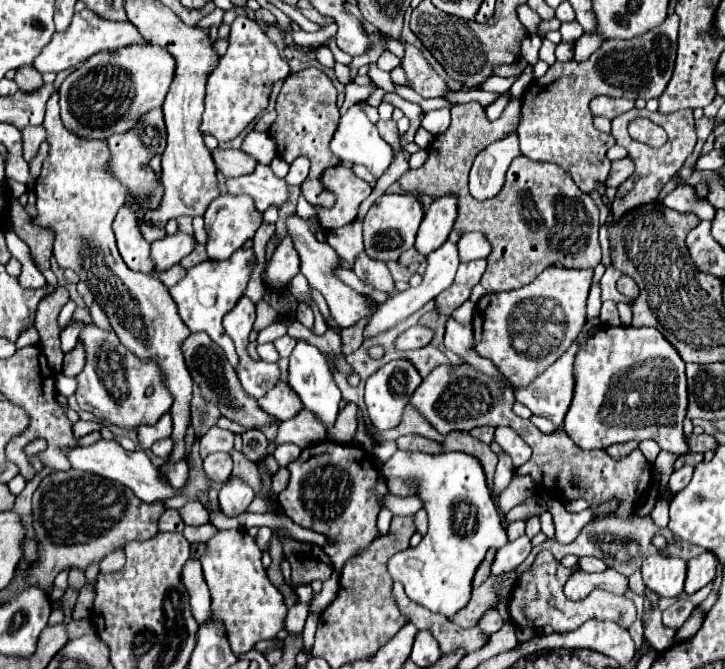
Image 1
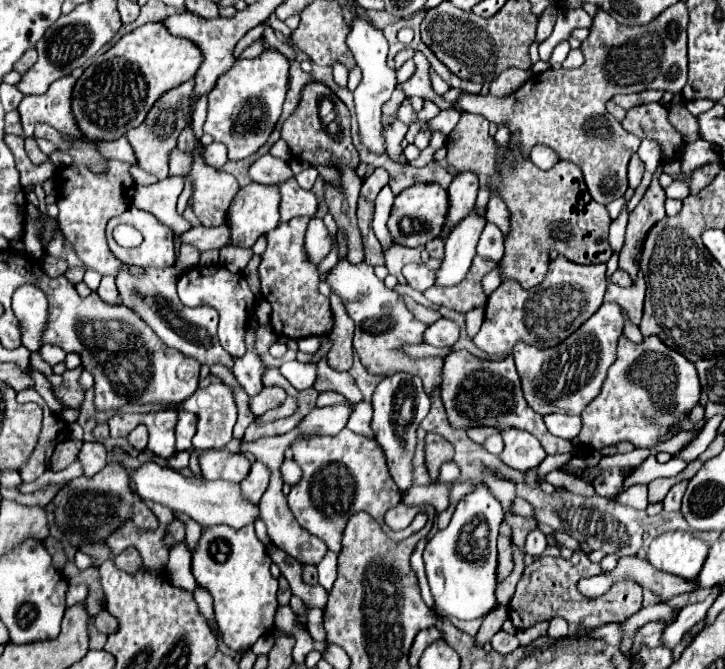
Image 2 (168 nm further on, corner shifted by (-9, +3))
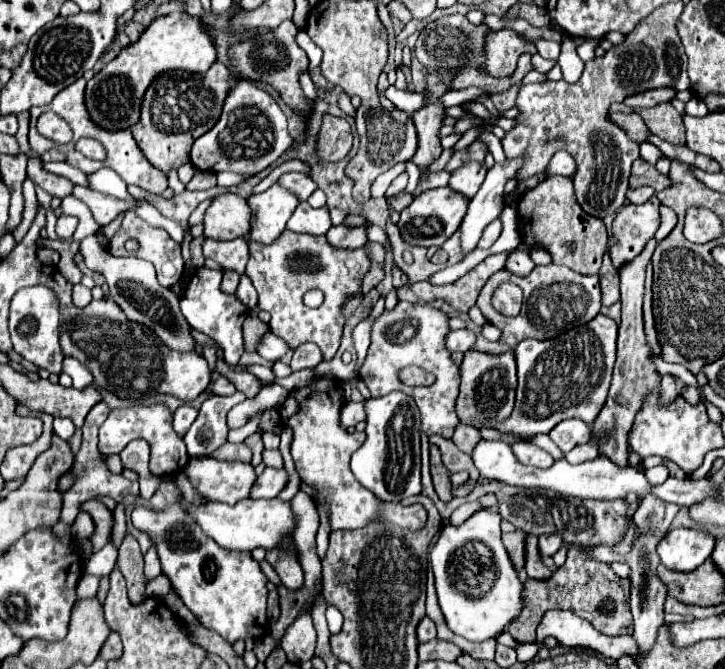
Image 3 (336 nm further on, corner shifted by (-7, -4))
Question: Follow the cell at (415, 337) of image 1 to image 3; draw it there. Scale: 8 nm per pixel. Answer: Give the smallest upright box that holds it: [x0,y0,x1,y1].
[444,329,476,353]

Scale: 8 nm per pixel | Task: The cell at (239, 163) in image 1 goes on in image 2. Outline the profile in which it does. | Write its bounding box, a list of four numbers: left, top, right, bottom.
[250,154,294,184]

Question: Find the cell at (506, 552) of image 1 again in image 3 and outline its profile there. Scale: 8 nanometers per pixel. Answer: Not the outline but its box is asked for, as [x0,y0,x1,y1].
[538,535,562,557]

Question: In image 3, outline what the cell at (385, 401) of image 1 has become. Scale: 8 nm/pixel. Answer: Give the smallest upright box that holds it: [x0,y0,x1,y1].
[352,391,420,501]

